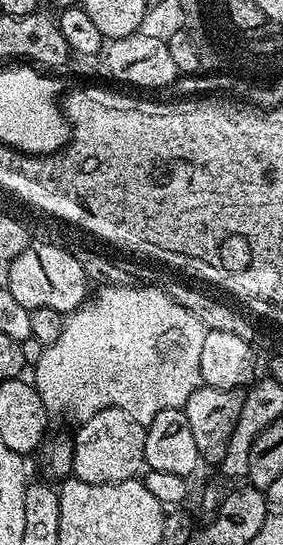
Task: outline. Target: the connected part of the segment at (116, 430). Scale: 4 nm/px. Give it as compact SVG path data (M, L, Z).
M108 407L95 413L95 417L76 428L77 436L72 436L72 478L87 481L91 485L107 485L138 478L146 470L143 453L145 429L146 424L127 417L123 409Z

